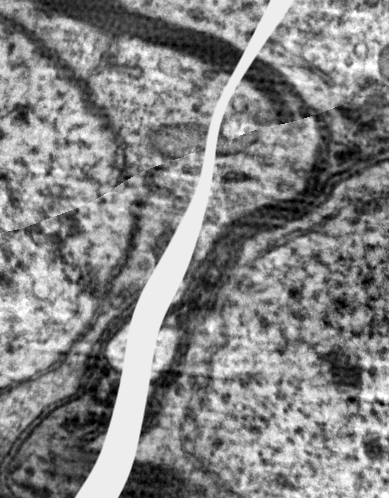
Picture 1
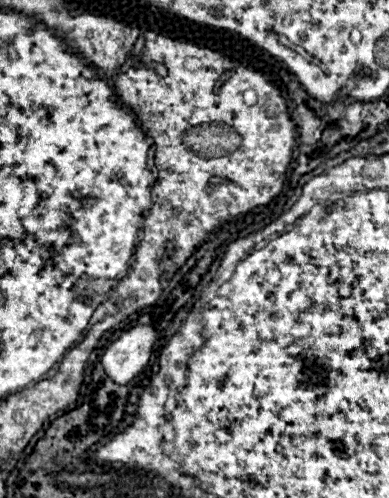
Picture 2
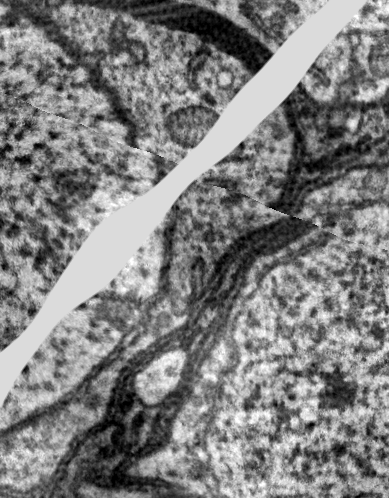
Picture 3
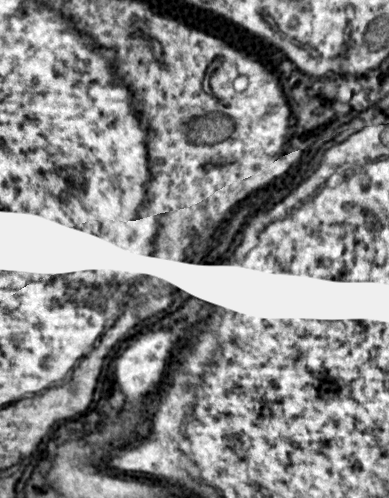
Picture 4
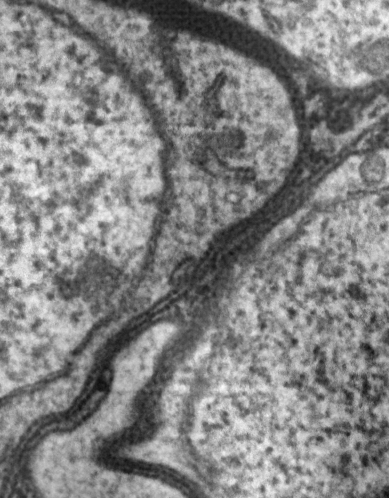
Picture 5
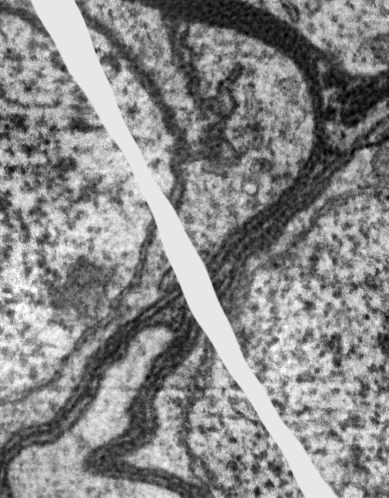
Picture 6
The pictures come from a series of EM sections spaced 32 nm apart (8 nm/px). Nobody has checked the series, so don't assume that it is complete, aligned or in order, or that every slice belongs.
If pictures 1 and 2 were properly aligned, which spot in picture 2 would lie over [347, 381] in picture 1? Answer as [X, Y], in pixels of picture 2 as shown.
[315, 380]

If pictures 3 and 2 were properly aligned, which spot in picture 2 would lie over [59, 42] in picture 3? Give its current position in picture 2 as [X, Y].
[80, 54]

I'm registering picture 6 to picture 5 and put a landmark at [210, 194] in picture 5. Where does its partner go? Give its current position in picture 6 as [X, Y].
[225, 186]

